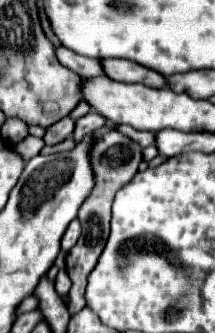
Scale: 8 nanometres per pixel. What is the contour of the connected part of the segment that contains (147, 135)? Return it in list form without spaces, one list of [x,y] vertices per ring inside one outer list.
[[[117,126],[117,130],[121,134],[125,134],[127,138],[131,138],[133,142],[137,142],[139,146],[151,146],[155,142],[155,134],[151,134],[151,132],[139,132],[131,126]]]

